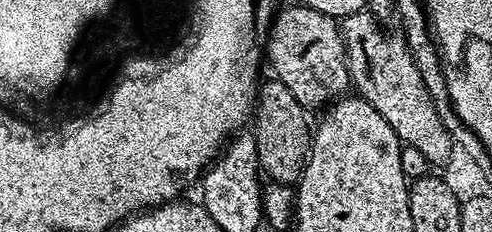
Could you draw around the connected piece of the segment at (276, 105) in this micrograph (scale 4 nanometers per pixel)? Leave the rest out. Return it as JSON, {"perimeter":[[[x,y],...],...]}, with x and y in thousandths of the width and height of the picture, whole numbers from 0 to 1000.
{"perimeter":[[[545,336],[545,345],[537,341],[528,358],[526,409],[514,470],[514,534],[518,517],[514,582],[522,612],[526,733],[545,780],[600,802],[606,797],[608,772],[616,763],[624,681],[632,668],[632,591],[636,582],[634,539],[630,530],[624,539],[624,500],[628,500],[626,470],[616,466],[612,440],[604,440],[604,422],[596,422],[596,405],[587,405],[587,371],[579,371],[579,353]]]}

